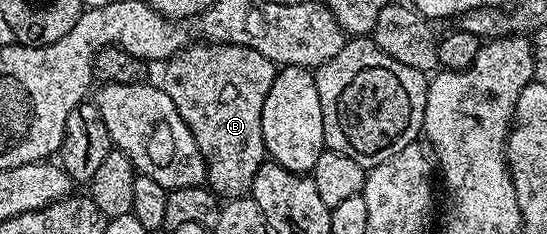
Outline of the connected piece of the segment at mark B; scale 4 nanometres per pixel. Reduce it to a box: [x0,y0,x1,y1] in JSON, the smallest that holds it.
[161,44,277,199]

